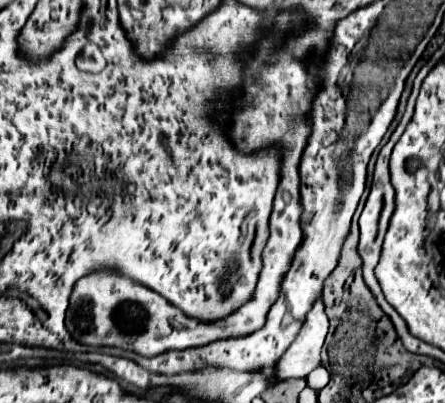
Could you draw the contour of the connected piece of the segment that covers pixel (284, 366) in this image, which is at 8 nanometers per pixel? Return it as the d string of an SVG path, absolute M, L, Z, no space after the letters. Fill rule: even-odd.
M317 299L309 315L305 317L303 329L297 333L297 339L277 361L277 381L307 377L315 367L319 367L319 353L327 329L329 329L329 321L323 309L323 301Z

